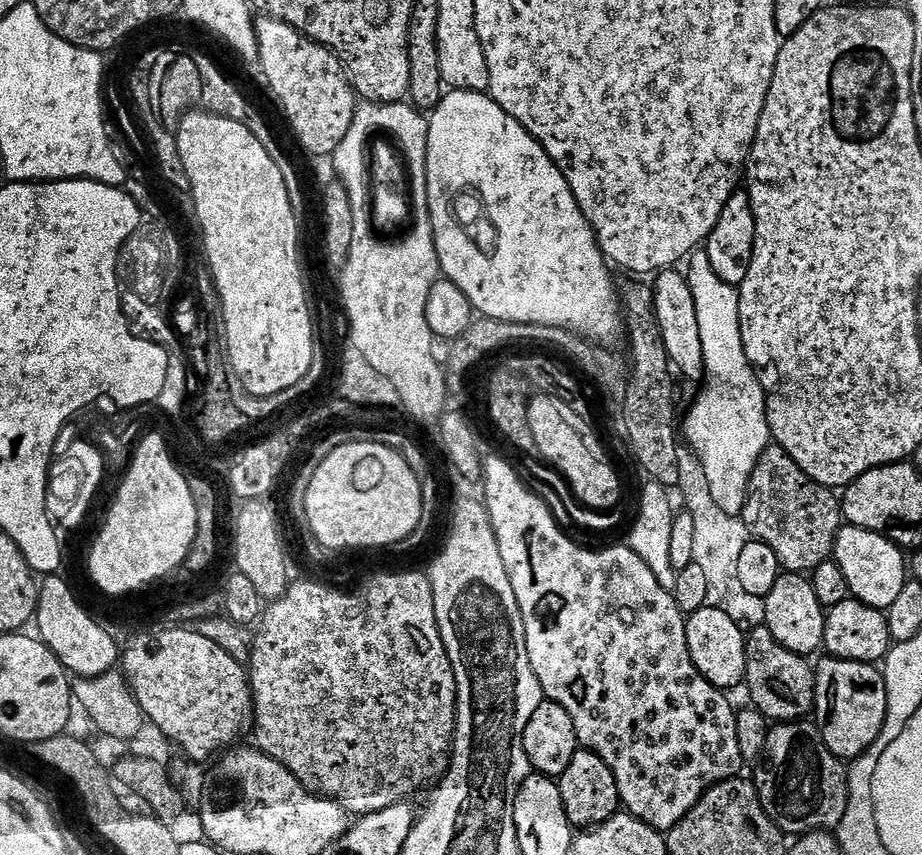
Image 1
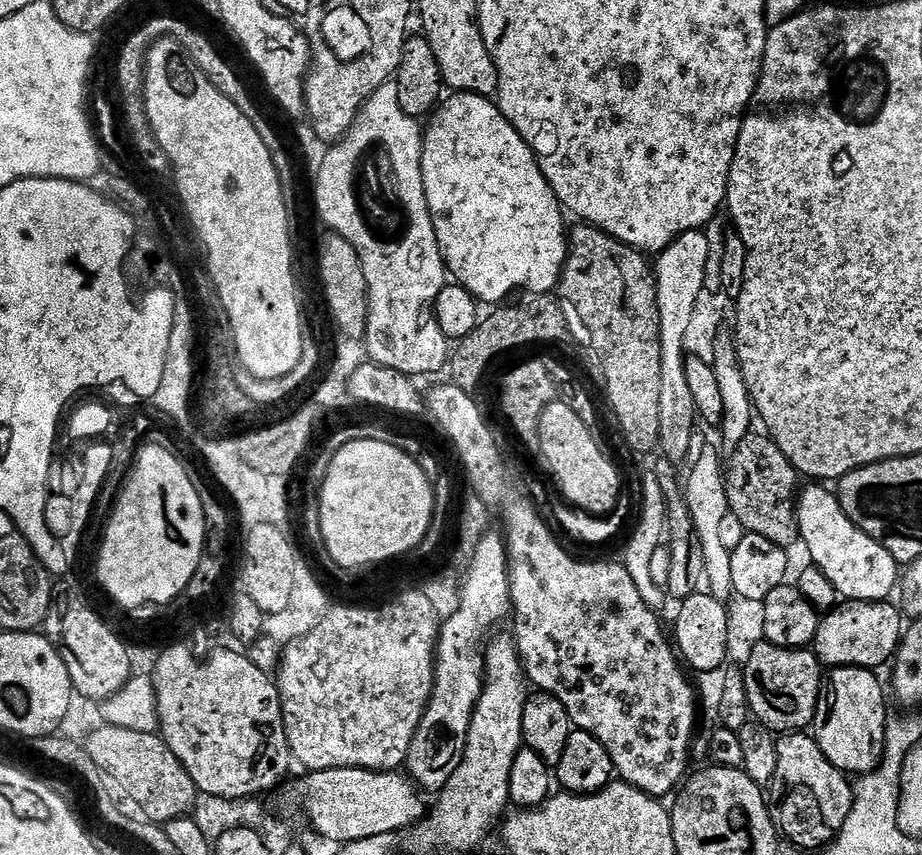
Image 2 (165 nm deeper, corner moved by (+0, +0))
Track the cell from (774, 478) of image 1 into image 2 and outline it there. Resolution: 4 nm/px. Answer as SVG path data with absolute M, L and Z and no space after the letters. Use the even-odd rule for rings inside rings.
M749 434L746 438L742 438L742 442L735 445L732 461L728 460L726 464L726 483L728 490L728 506L731 515L736 516L738 523L744 527L745 533L753 536L765 536L770 538L775 544L788 546L793 539L797 539L797 501L798 487L796 488L796 480L798 481L798 473L795 466L786 458L786 454L772 441L772 437L767 434Z

